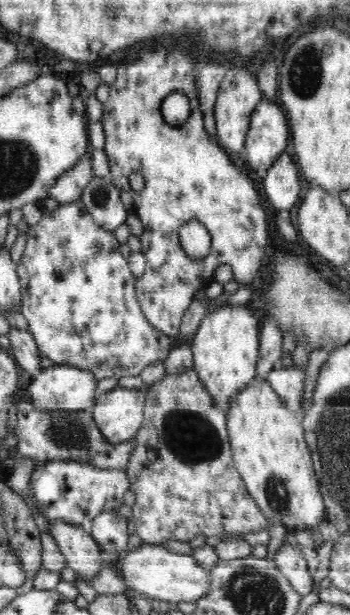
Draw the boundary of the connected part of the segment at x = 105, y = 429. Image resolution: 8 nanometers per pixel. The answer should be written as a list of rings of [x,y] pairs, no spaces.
[[[121,386],[102,393],[96,402],[92,417],[103,438],[114,446],[131,442],[137,437],[144,422],[145,390]]]

